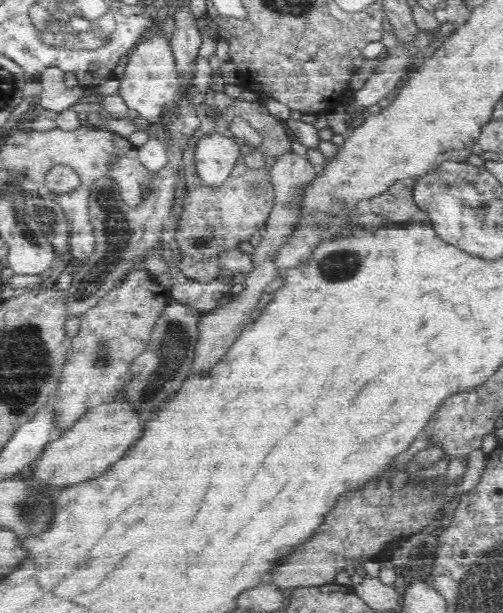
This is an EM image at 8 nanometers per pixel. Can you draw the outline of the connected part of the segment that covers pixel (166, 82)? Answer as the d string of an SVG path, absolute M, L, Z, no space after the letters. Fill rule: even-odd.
M159 31L154 37L146 37L134 47L129 55L124 76L120 79L119 94L124 103L140 115L140 123L160 125L164 105L176 100L180 93L180 83L177 74L175 57L164 33Z

